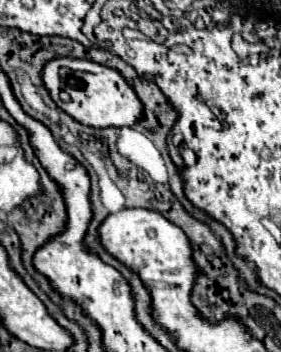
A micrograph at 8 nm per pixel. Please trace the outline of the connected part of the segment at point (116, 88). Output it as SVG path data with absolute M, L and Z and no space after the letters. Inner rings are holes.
M63 57L63 59L53 59L51 63L45 65L43 81L45 81L45 87L49 89L51 97L57 101L57 105L83 125L89 125L95 129L129 127L145 117L141 99L137 97L135 89L125 81L125 77L121 77L121 73L117 73L117 69L99 65L99 63L93 63L87 59ZM61 89L65 89L69 93L71 101L63 103L59 99Z

